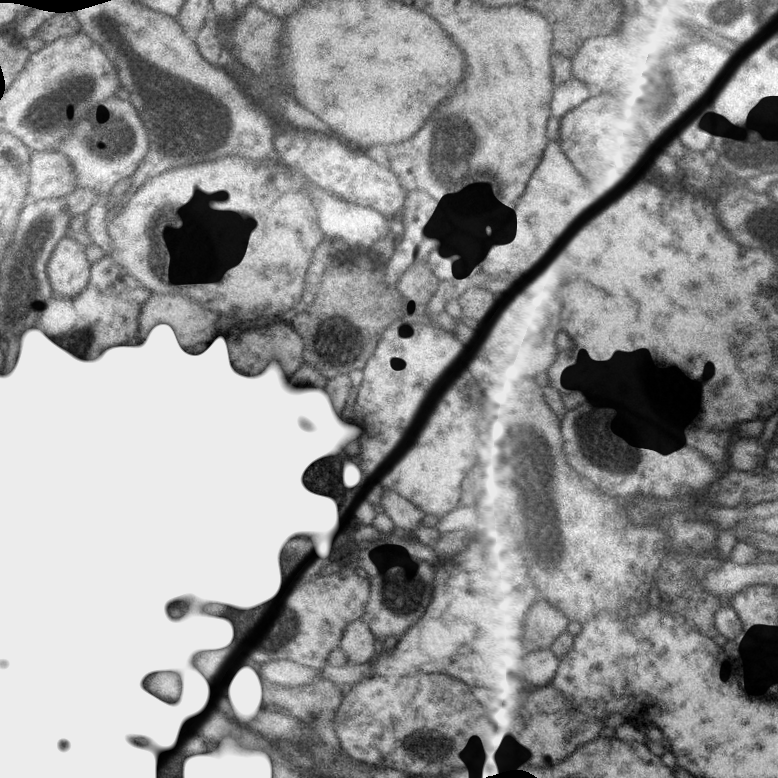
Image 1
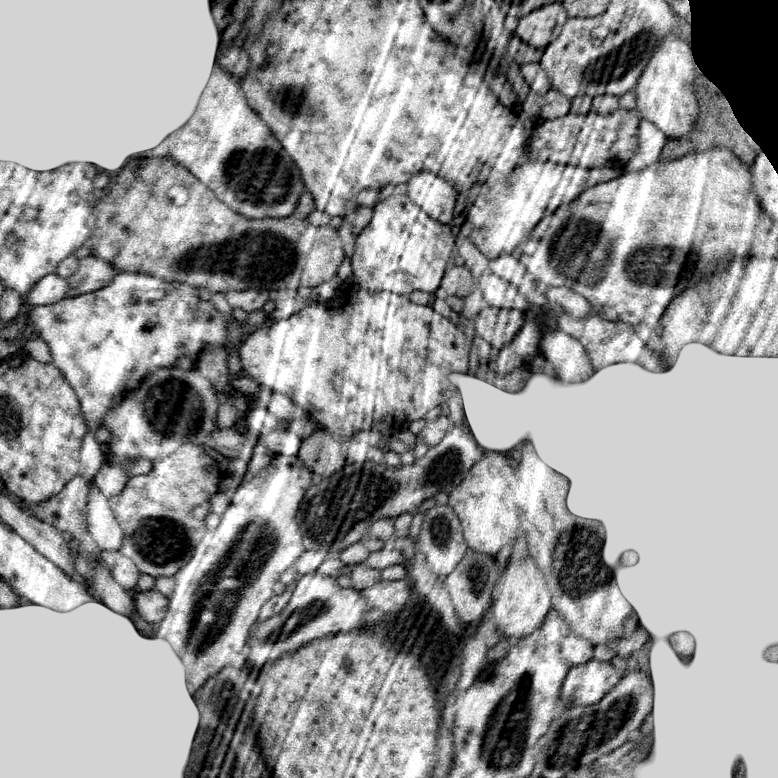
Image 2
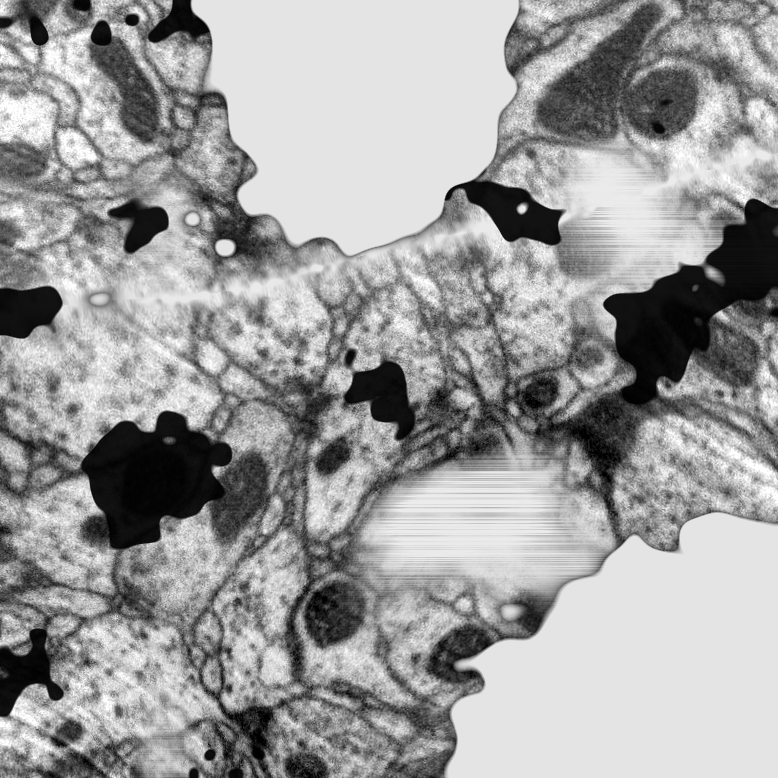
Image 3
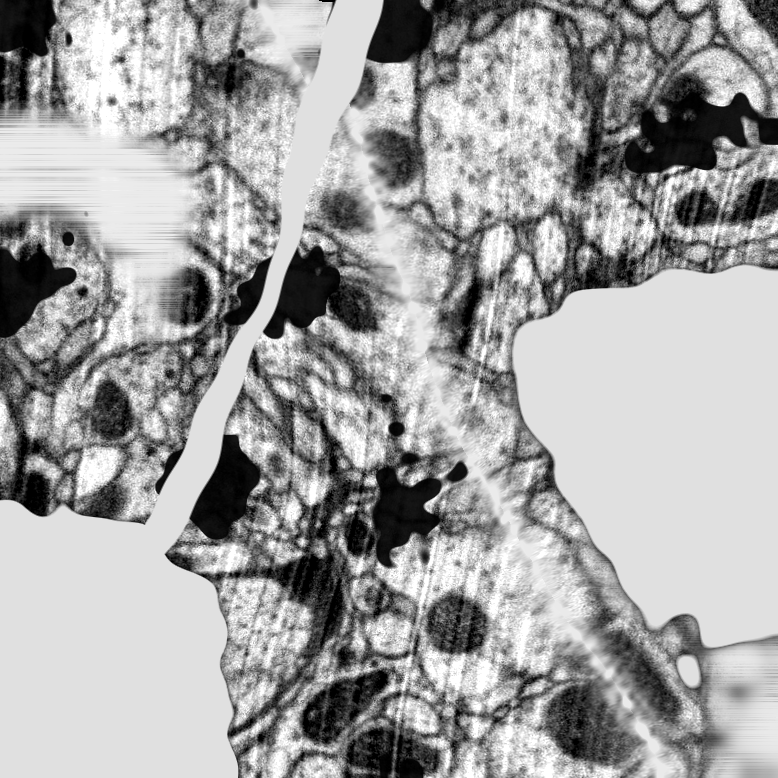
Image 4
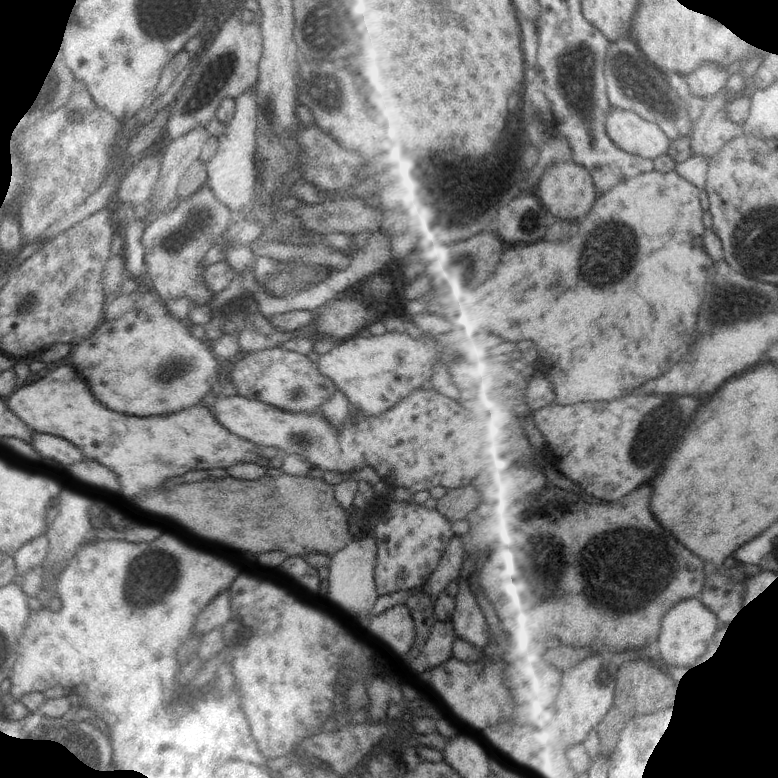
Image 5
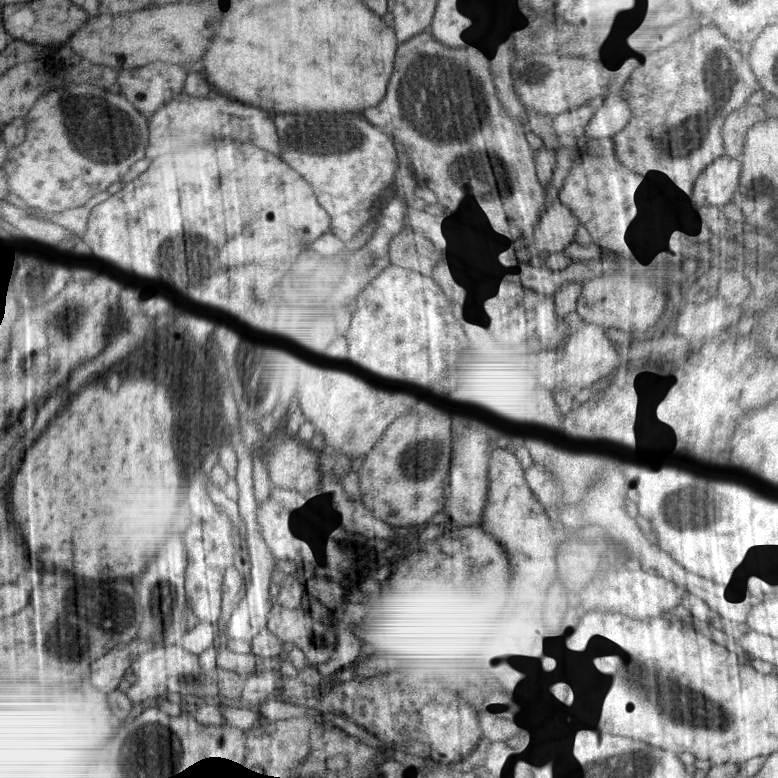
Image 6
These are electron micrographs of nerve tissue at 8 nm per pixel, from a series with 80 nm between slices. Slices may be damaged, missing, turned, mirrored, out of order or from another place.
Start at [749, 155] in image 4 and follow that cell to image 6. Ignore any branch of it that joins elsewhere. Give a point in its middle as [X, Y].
[734, 128]

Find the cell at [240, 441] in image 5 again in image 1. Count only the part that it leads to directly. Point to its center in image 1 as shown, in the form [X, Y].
[478, 630]

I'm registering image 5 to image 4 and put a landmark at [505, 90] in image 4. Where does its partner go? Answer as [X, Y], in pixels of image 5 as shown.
[285, 659]

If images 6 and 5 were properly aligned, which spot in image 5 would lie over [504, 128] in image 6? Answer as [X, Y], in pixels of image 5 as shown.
[569, 624]

